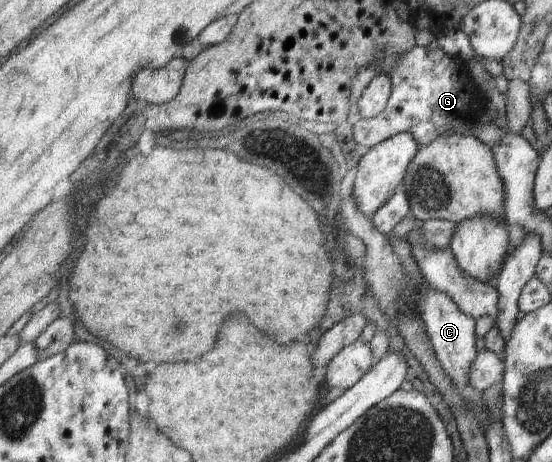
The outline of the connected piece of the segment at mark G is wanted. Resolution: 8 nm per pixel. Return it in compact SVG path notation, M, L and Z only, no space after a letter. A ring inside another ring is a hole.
M416 45L413 50L401 55L401 60L392 68L390 77L393 84L392 97L386 110L375 118L353 123L353 140L367 151L405 132L411 132L420 145L425 146L442 136L467 136L470 133L469 124L487 122L495 125L493 120L496 112L488 111L484 106L485 93L475 86L467 65L461 58L453 58L439 48L429 50ZM471 100L480 103L477 110L469 108Z

